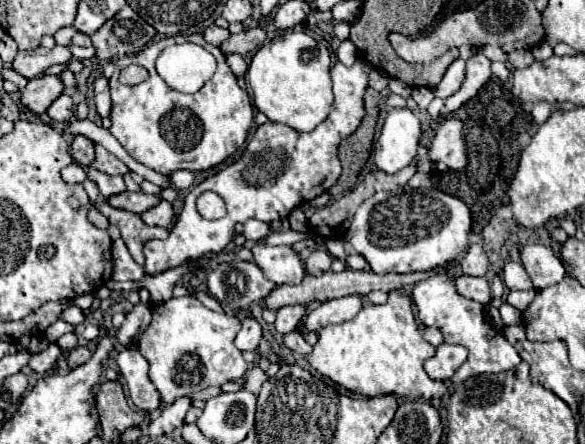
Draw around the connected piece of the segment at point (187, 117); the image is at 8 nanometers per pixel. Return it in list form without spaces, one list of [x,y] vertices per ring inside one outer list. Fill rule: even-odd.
[[[202,34],[190,36],[172,36],[158,42],[148,44],[142,52],[134,56],[124,56],[116,62],[116,70],[110,78],[110,96],[112,96],[112,136],[124,146],[124,150],[138,160],[140,164],[160,172],[172,174],[176,170],[208,170],[228,156],[232,156],[238,148],[244,146],[248,130],[252,126],[254,114],[248,94],[238,86],[236,76],[226,64],[226,58],[218,46],[204,42]],[[180,40],[190,40],[210,54],[214,54],[218,62],[218,70],[214,76],[196,92],[196,94],[182,94],[172,90],[156,72],[154,62],[162,48],[170,44],[178,44]],[[128,64],[140,64],[148,68],[150,78],[138,86],[124,86],[118,80],[118,74]]]

